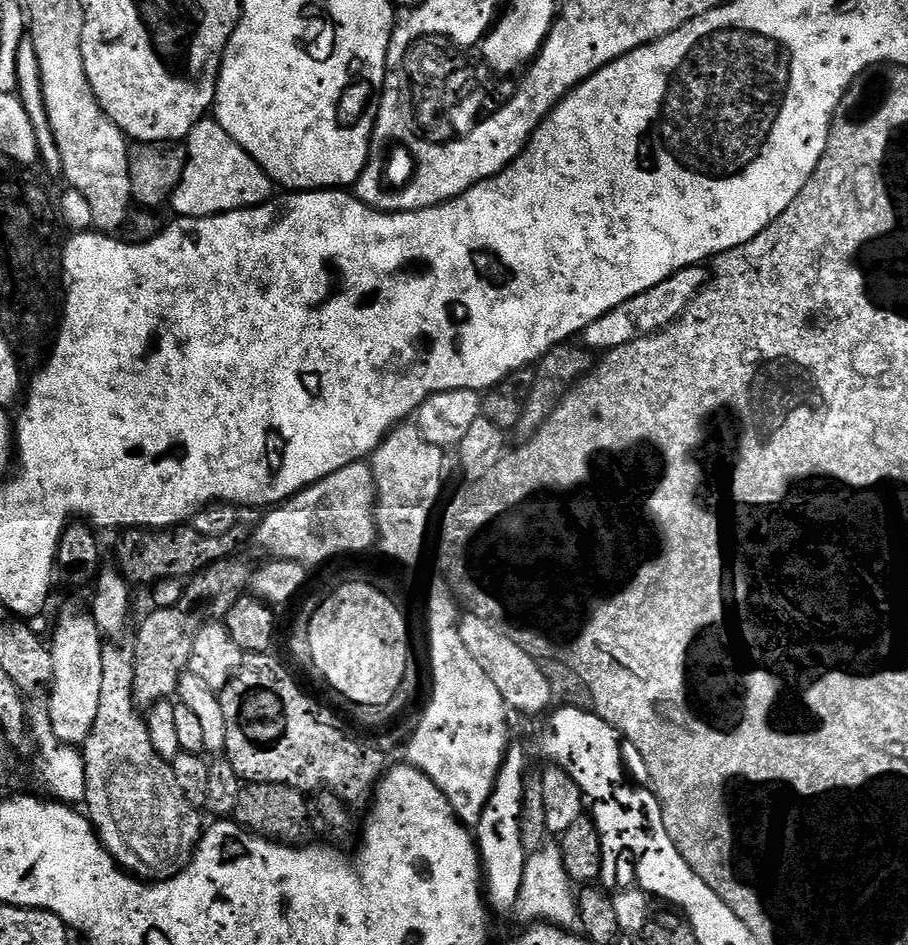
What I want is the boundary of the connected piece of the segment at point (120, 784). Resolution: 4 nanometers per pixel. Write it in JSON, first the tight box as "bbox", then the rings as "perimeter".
{"bbox":[82,647,202,878],"perimeter":[[[105,647],[102,702],[98,704],[98,718],[82,745],[86,770],[84,804],[100,839],[111,841],[113,828],[132,855],[122,860],[125,869],[153,872],[156,878],[171,878],[192,861],[192,853],[202,835],[201,813],[182,794],[171,763],[154,750],[148,721],[134,699],[135,670],[131,651]]]}

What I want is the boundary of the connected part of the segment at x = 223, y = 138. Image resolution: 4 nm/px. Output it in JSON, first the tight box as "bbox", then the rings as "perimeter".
{"bbox":[170,119,273,217],"perimeter":[[[216,119],[200,120],[186,137],[186,147],[188,161],[170,197],[170,208],[176,211],[177,217],[217,216],[223,212],[257,208],[273,199],[272,179],[246,150],[242,150],[242,146],[238,146],[238,142],[234,142],[234,138],[230,138],[230,134],[226,134],[226,130],[222,130]]]}

